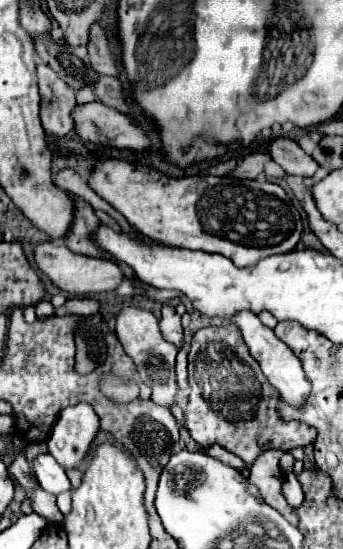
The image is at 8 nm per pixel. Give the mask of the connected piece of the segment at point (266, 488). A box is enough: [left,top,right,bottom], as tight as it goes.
[249,449,297,525]

